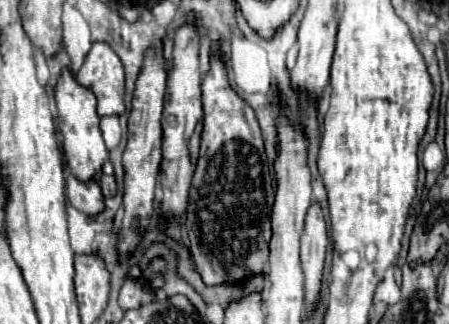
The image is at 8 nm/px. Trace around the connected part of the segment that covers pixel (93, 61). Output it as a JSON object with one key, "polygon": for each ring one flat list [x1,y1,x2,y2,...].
{"polygon":[[93,43,81,71,77,73,77,81,95,93,99,117,119,117,125,113,123,65,107,43]]}

